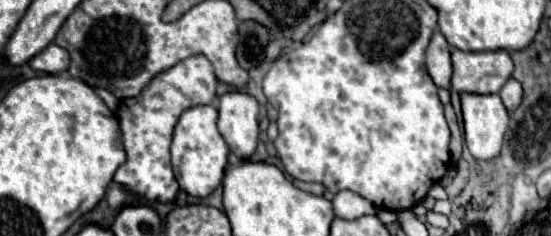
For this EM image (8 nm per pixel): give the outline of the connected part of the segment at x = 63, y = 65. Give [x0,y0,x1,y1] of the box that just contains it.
[28,44,70,74]

